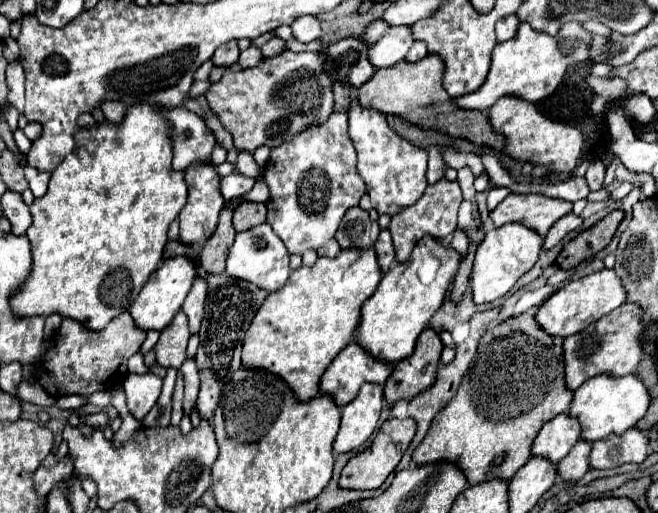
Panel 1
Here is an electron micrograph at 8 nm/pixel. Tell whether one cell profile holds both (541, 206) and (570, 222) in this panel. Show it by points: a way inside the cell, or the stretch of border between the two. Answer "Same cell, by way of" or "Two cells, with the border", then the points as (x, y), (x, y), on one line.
Two cells, with the border (544, 236), (547, 236), (547, 233), (551, 230), (551, 227), (559, 219), (562, 219), (565, 215), (568, 215), (569, 213), (573, 212)

